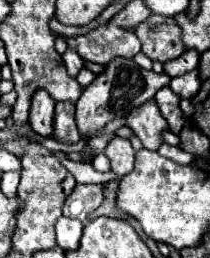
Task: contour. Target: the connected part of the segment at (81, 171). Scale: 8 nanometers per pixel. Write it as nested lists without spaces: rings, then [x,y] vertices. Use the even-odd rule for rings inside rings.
[[[57,153],[57,157],[63,161],[63,165],[67,165],[67,169],[71,171],[71,175],[75,177],[77,183],[105,183],[105,181],[119,181],[119,177],[113,173],[113,171],[107,171],[107,173],[99,173],[95,171],[91,165],[87,163],[79,163],[79,161],[69,161],[65,159],[63,153]]]

